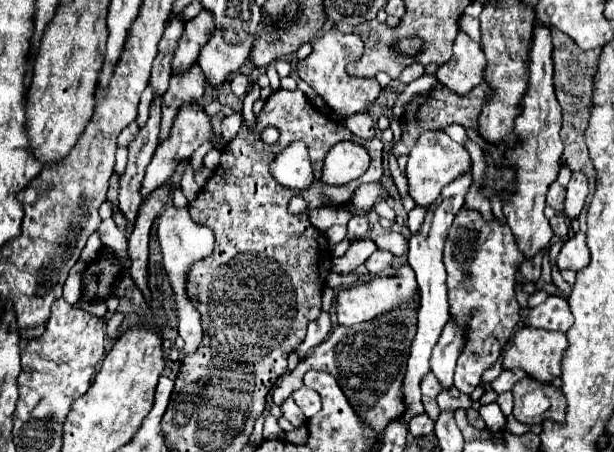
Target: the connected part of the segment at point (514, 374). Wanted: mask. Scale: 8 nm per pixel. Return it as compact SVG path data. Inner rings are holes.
M504 369L504 371L500 373L500 377L490 383L490 387L492 387L496 393L504 393L504 391L510 391L510 389L512 389L520 379L524 379L524 377L526 377L526 373L524 373L522 369Z

